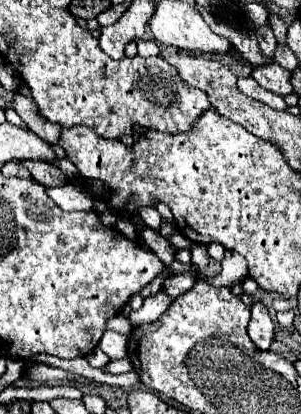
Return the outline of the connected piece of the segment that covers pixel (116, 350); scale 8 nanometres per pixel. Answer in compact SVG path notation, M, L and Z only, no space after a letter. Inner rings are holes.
M107 331L101 341L99 341L99 347L111 357L111 359L123 359L127 357L127 335L121 335L121 333L113 333L113 331Z

